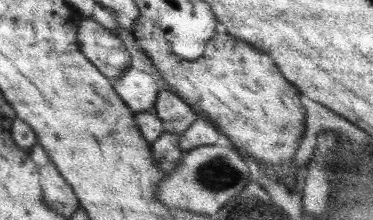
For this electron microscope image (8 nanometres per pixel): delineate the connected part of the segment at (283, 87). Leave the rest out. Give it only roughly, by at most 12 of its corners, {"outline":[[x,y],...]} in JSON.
{"outline":[[126,22],[165,89],[253,158],[287,170],[305,132],[299,90],[229,33],[171,52]]}

